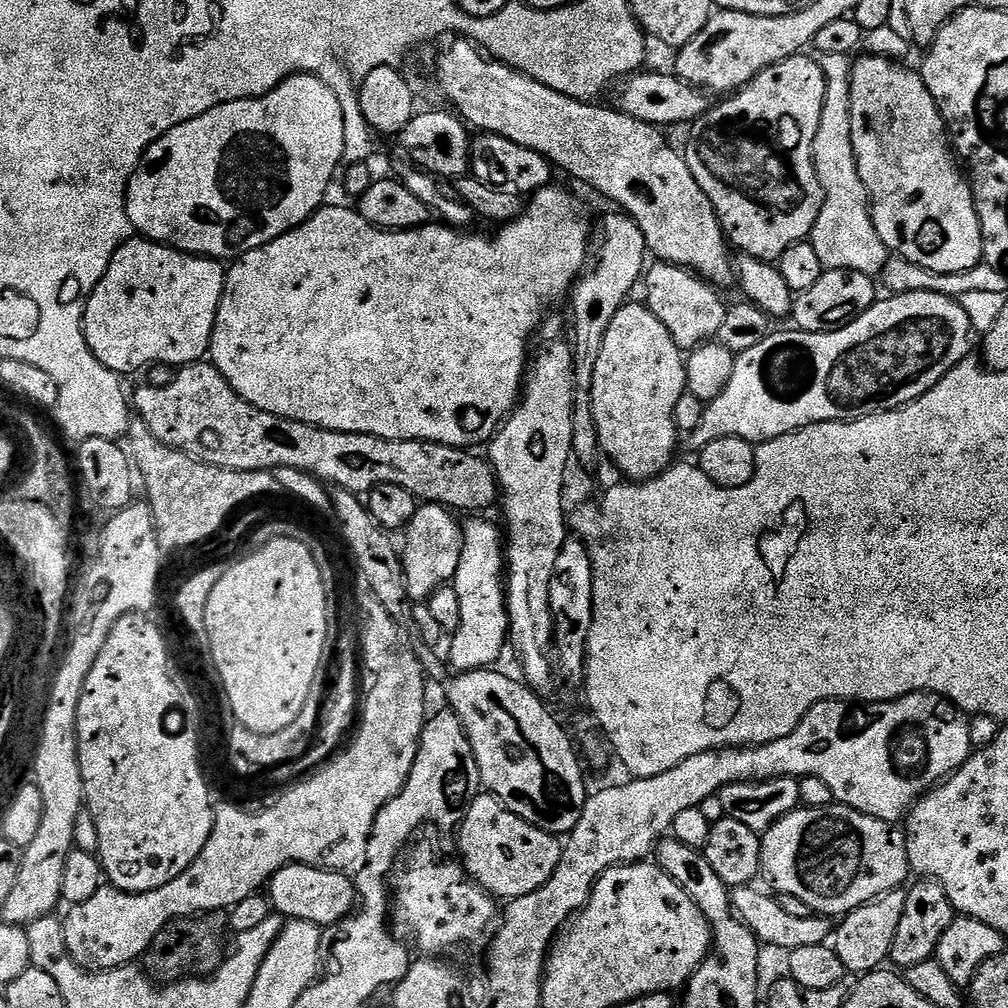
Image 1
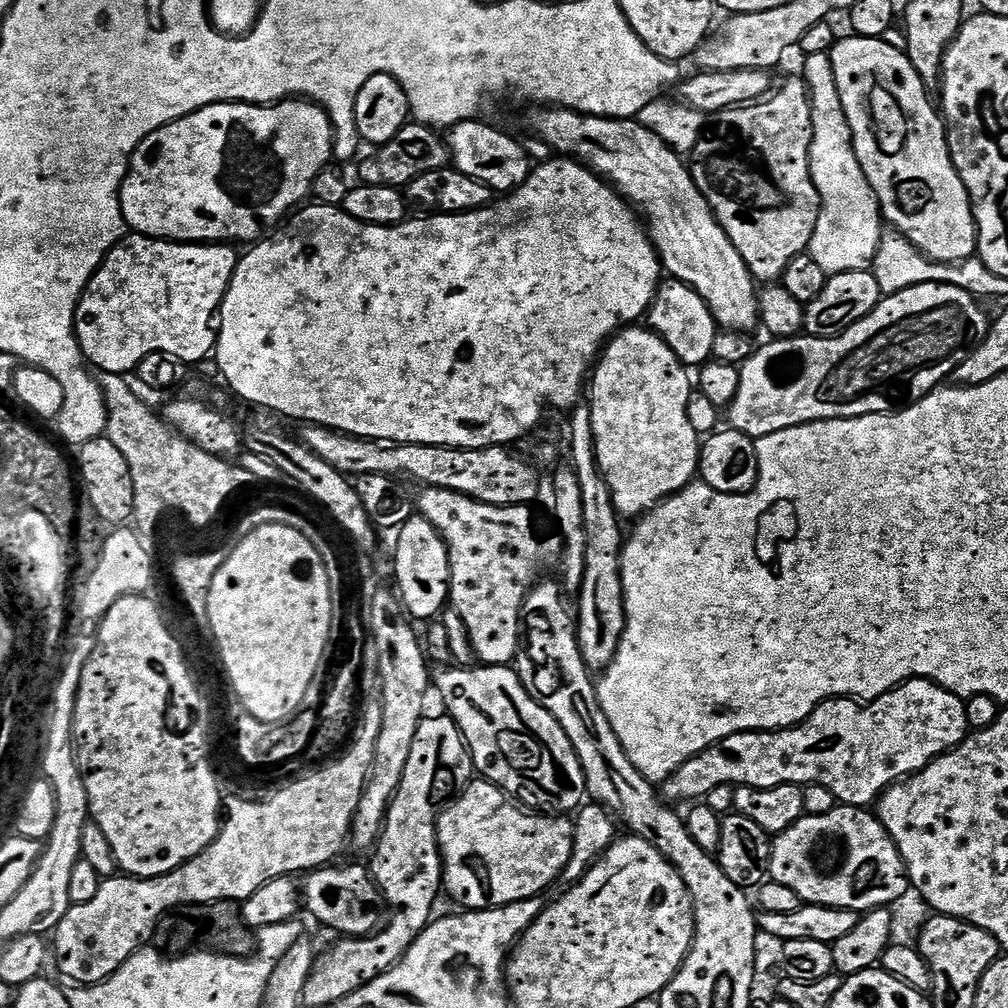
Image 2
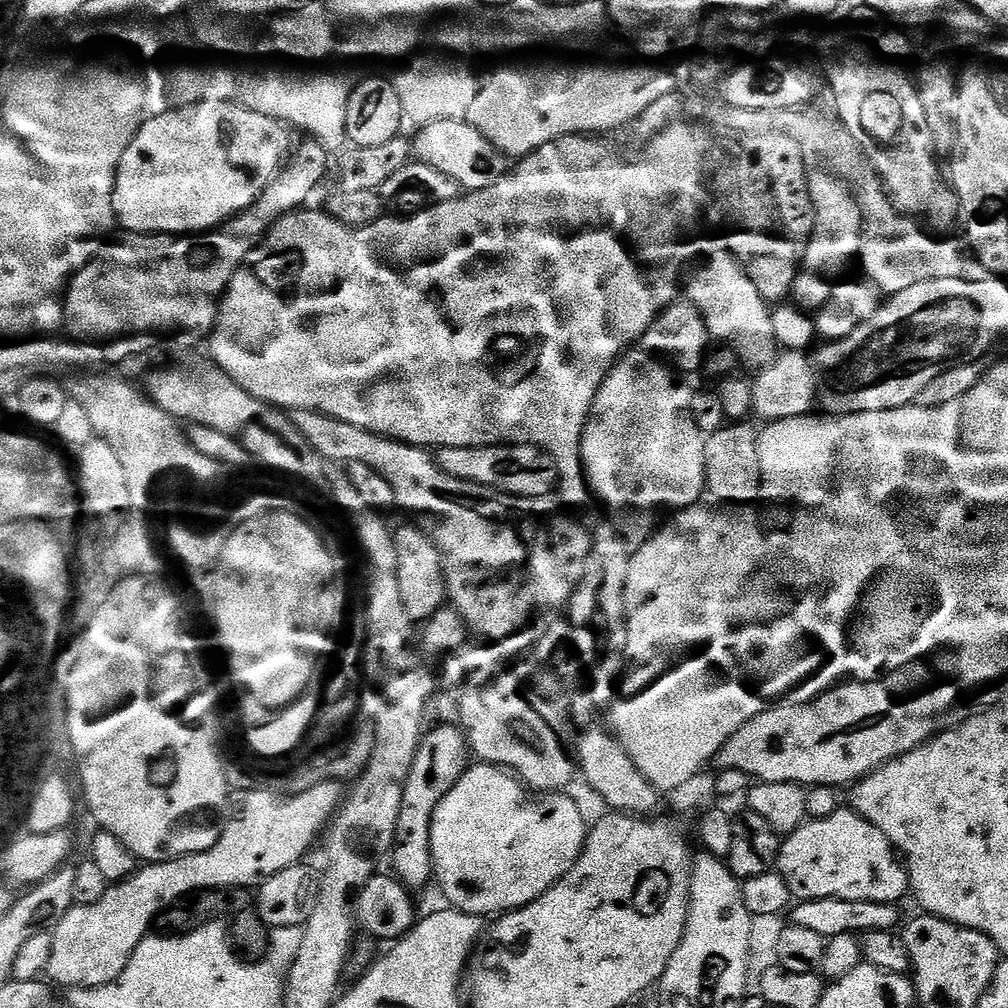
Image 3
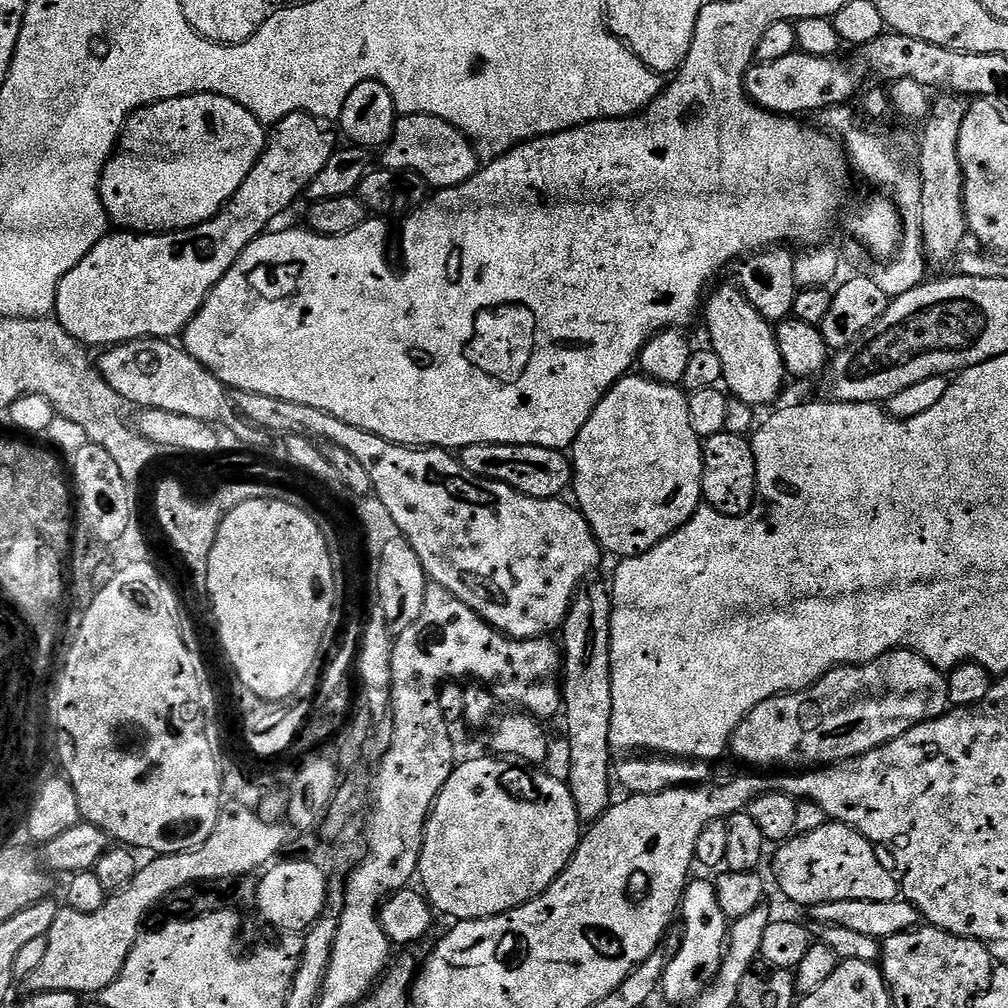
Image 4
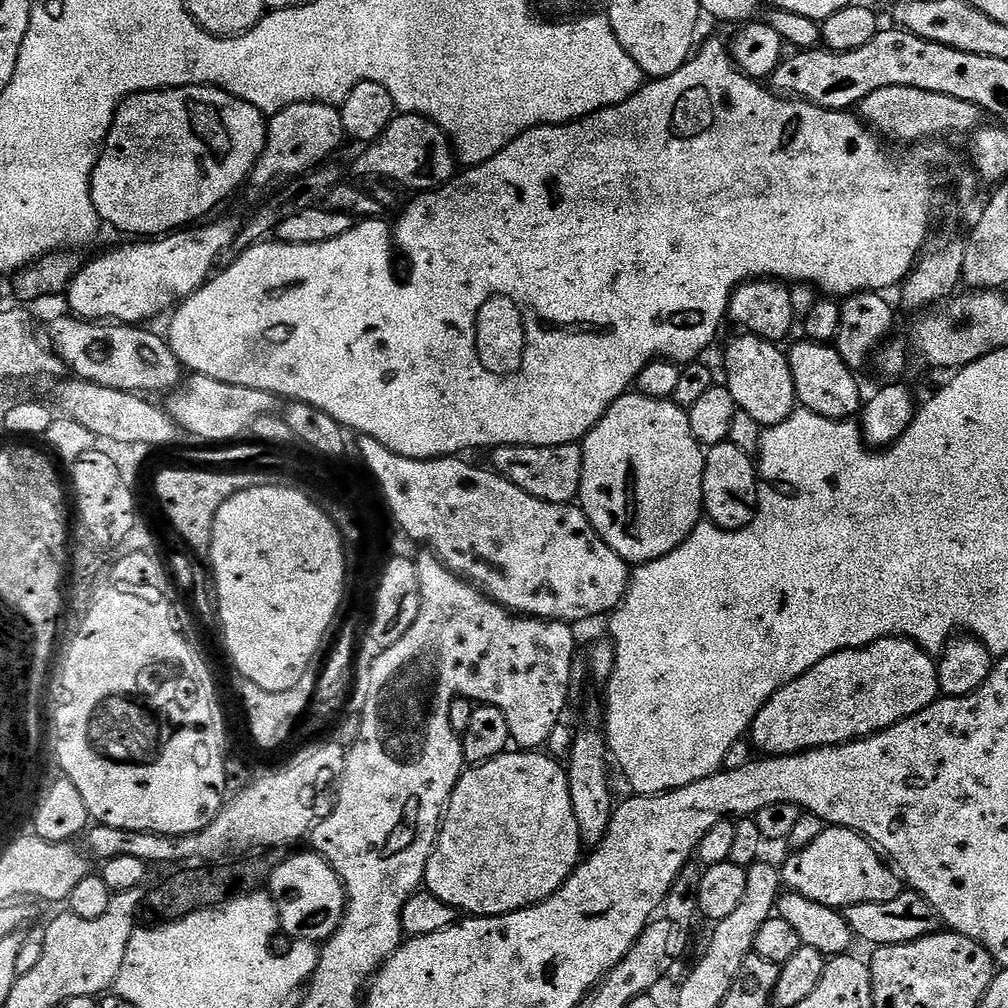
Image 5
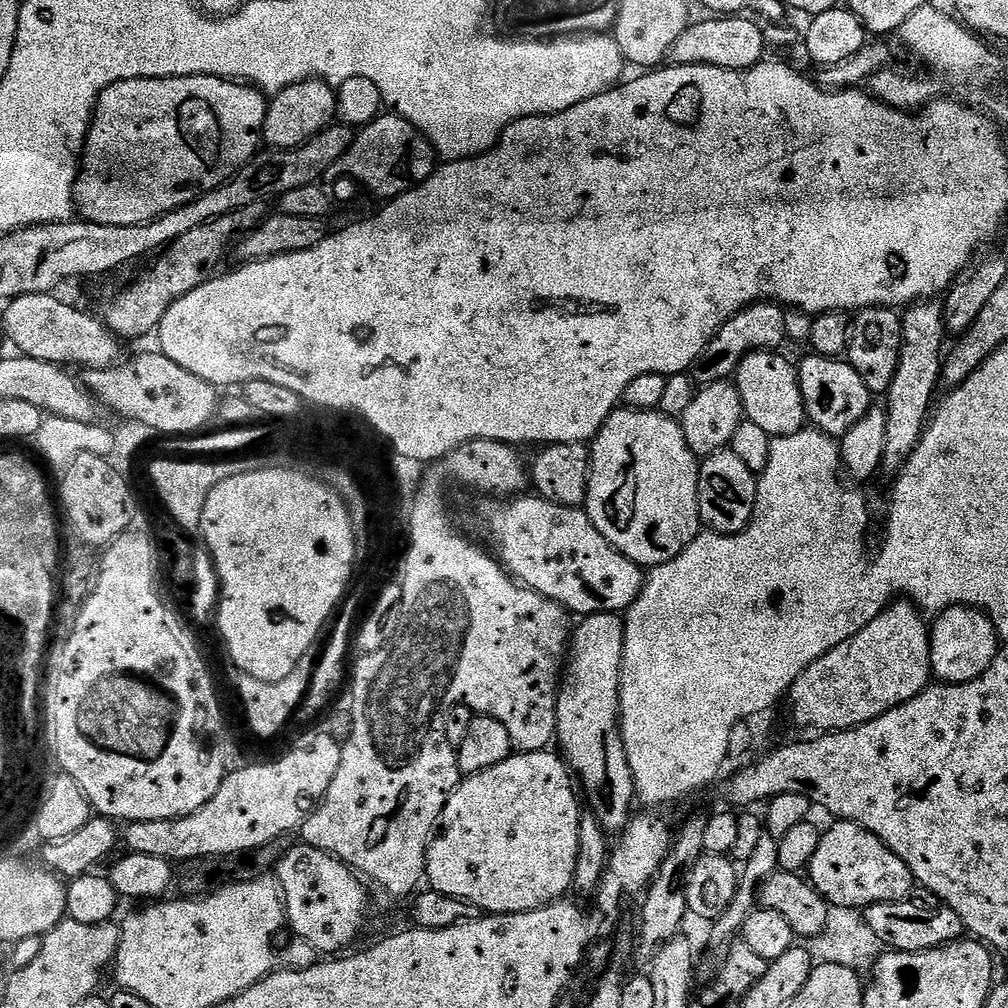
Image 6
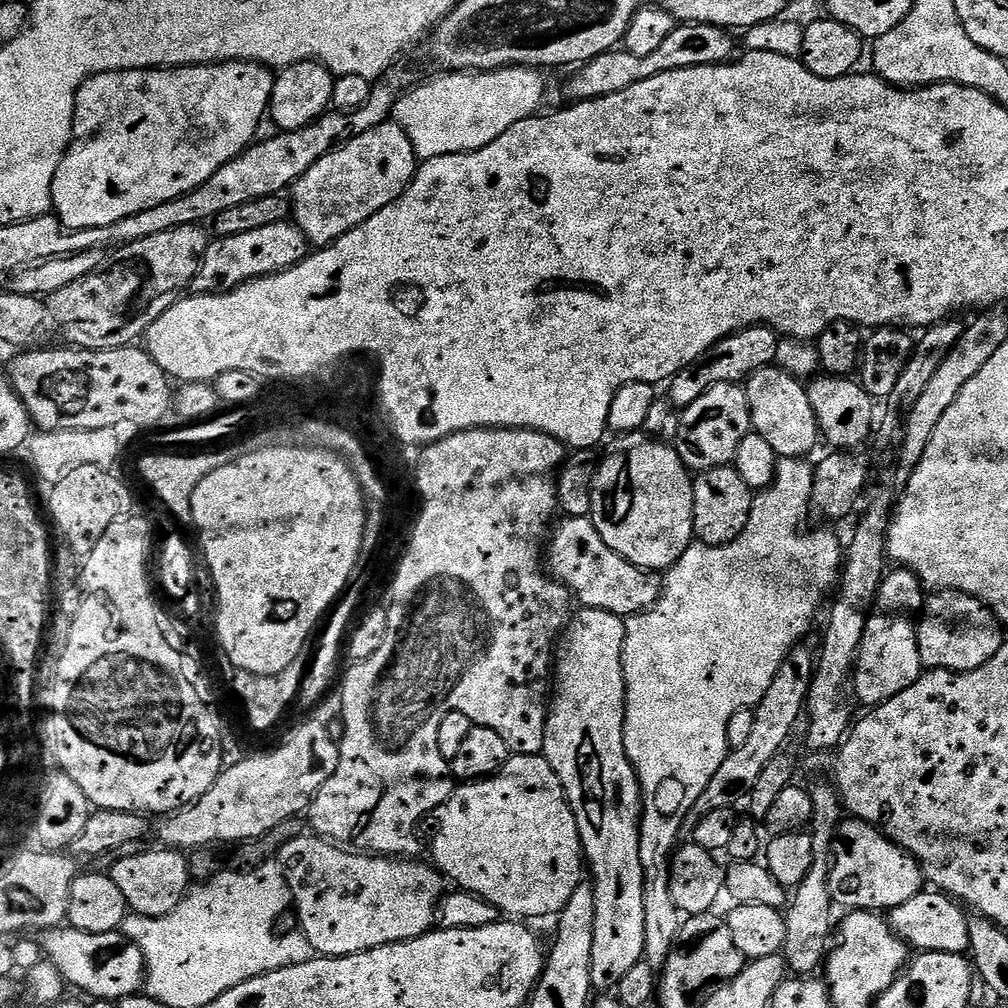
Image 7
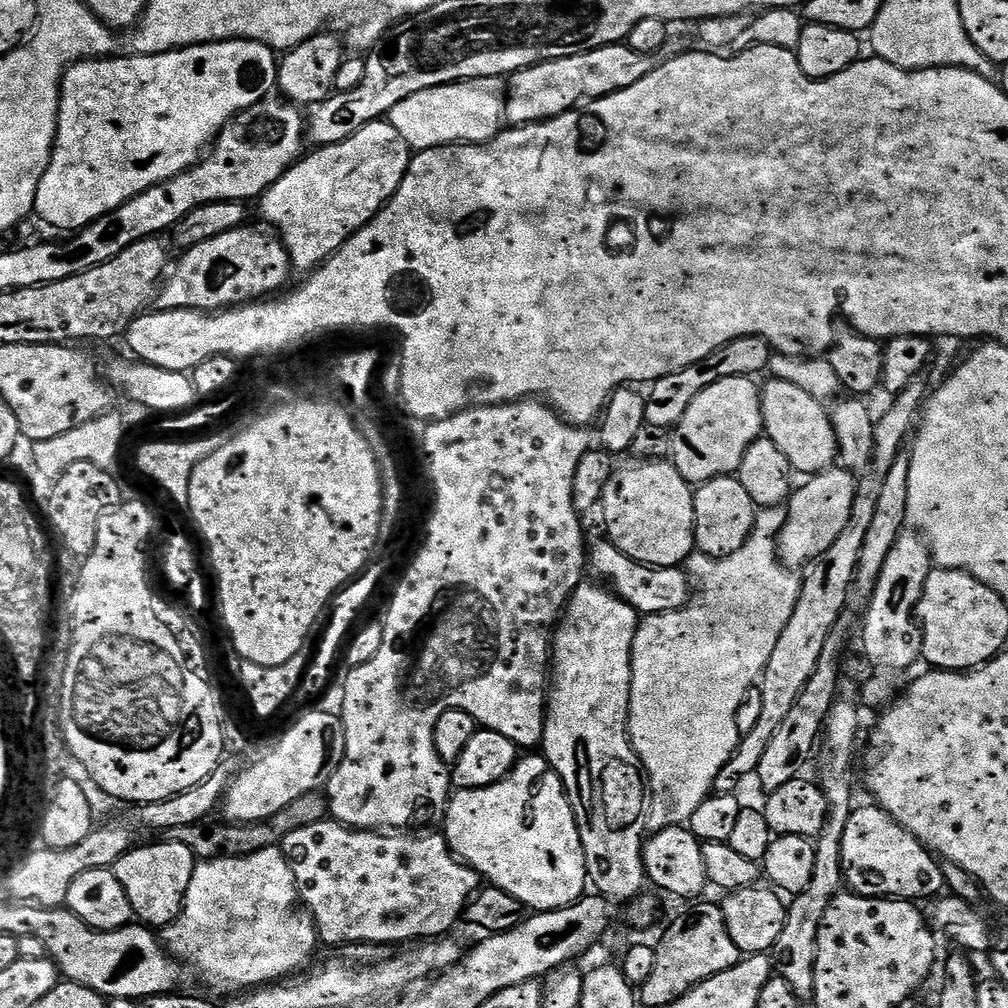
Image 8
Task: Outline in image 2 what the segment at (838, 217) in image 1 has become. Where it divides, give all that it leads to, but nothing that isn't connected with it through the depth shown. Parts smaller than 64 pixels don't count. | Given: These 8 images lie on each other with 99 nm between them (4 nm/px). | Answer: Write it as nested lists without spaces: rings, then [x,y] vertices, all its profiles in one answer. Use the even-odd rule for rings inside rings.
[[[827,52],[810,55],[803,61],[804,73],[802,78],[808,86],[811,98],[812,140],[810,148],[810,172],[815,189],[818,190],[820,210],[818,224],[808,255],[828,276],[838,273],[867,271],[878,253],[878,248],[884,237],[882,221],[882,206],[877,201],[876,189],[870,186],[867,173],[861,168],[860,158],[853,150],[852,124],[846,121],[844,101],[838,96],[836,71],[832,64],[831,55]]]

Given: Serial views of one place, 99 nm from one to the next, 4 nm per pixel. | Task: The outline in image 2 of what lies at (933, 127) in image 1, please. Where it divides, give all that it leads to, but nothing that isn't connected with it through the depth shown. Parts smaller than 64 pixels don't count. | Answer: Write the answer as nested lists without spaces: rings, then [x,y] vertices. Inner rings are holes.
[[[855,34],[841,35],[834,45],[831,53],[832,64],[836,71],[836,82],[838,96],[844,101],[846,121],[852,124],[853,150],[860,158],[861,168],[867,173],[870,186],[876,189],[877,201],[882,206],[882,216],[885,221],[892,220],[893,229],[898,230],[899,235],[907,237],[911,244],[916,245],[917,251],[921,252],[930,261],[937,261],[942,264],[959,264],[961,261],[969,260],[976,252],[976,230],[972,219],[972,199],[968,191],[964,189],[962,178],[957,174],[956,168],[950,163],[948,155],[948,134],[941,117],[932,109],[932,100],[926,91],[922,78],[916,76],[914,66],[910,66],[908,53],[887,44],[881,38],[866,38]]]

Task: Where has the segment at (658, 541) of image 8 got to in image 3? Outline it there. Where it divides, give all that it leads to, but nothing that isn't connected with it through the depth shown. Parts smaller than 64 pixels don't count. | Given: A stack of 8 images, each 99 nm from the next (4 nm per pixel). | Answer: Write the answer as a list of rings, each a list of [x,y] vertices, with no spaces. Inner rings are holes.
[[[628,350],[617,360],[616,365],[608,371],[608,377],[602,382],[598,394],[592,403],[592,413],[588,416],[588,423],[584,425],[582,442],[580,443],[580,464],[584,468],[584,476],[588,479],[588,486],[593,497],[596,496],[612,511],[613,521],[621,520],[618,524],[619,531],[625,537],[640,536],[644,538],[657,527],[656,511],[659,508],[672,508],[668,510],[679,510],[690,508],[705,495],[706,485],[704,483],[704,442],[705,433],[700,431],[699,426],[692,417],[692,394],[693,389],[687,388],[681,377],[667,363],[661,362],[652,353],[643,350]]]

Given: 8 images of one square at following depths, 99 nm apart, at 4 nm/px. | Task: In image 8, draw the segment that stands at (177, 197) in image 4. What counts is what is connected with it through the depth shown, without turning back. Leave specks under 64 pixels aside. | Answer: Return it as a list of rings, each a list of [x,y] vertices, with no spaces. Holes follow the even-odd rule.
[[[223,40],[213,44],[195,44],[189,48],[176,48],[166,54],[153,56],[138,56],[135,54],[117,55],[115,58],[97,58],[95,60],[80,60],[70,65],[60,83],[60,113],[58,114],[58,130],[56,131],[56,146],[52,149],[52,157],[46,166],[46,174],[42,174],[42,182],[38,184],[36,195],[35,215],[41,216],[50,226],[54,226],[61,233],[75,234],[87,224],[93,224],[98,218],[118,210],[130,198],[150,190],[154,186],[164,184],[181,176],[189,168],[199,164],[202,157],[209,151],[211,145],[216,143],[216,137],[241,112],[252,108],[262,100],[267,100],[277,91],[280,65],[278,56],[271,48],[262,42],[253,40]]]

